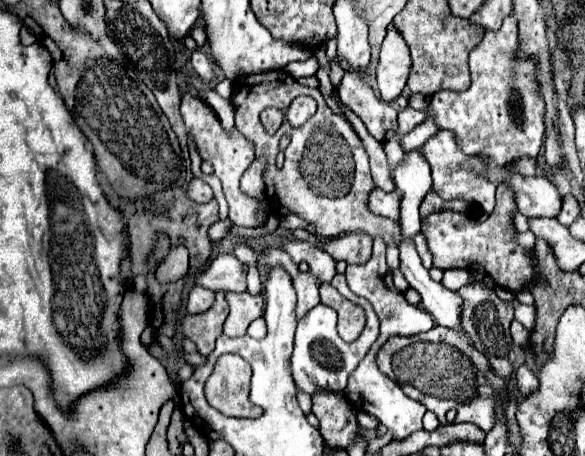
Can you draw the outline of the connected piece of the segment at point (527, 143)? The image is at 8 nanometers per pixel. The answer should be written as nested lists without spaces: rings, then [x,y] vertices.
[[[506,16],[502,22],[500,30],[486,30],[482,42],[478,44],[478,48],[474,48],[470,52],[470,74],[472,74],[472,84],[466,92],[446,92],[440,90],[434,94],[428,112],[424,110],[414,110],[412,106],[404,108],[402,112],[398,112],[398,130],[396,136],[384,146],[386,158],[388,158],[388,166],[390,172],[394,172],[396,164],[404,158],[404,152],[398,144],[398,136],[402,136],[404,132],[410,132],[412,128],[420,126],[426,118],[436,120],[436,126],[450,130],[458,144],[460,150],[464,150],[468,156],[474,154],[482,154],[488,158],[488,164],[494,166],[510,166],[512,162],[530,156],[536,158],[544,140],[544,98],[540,96],[540,82],[538,82],[538,58],[530,56],[530,58],[518,58],[518,22],[514,16]]]

